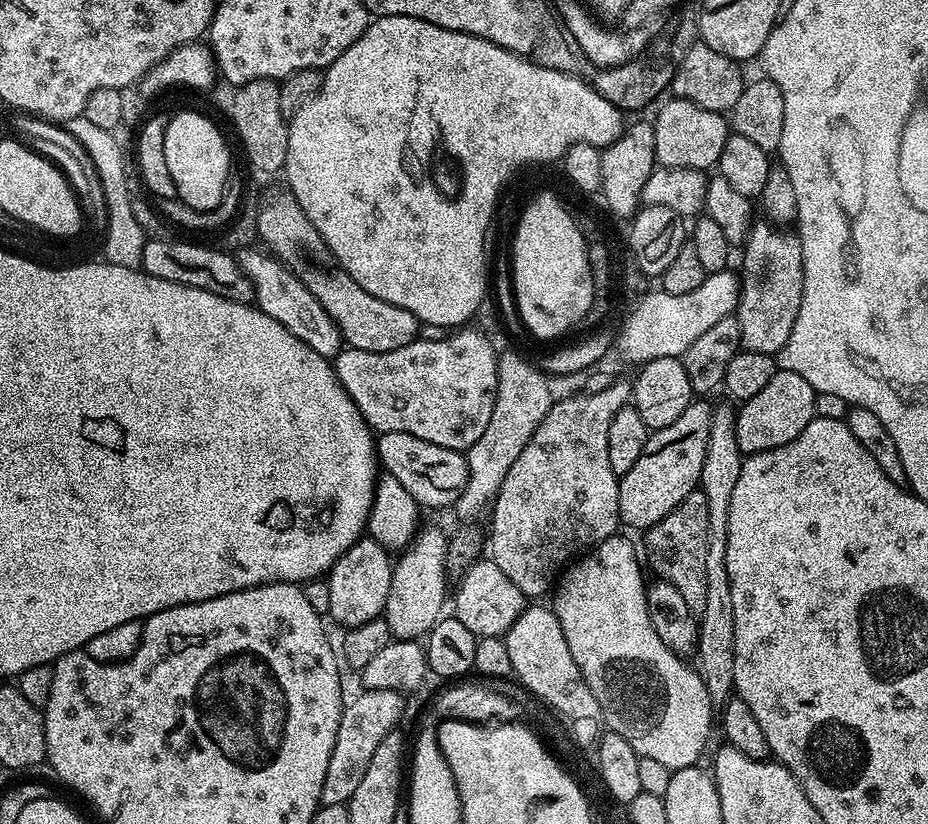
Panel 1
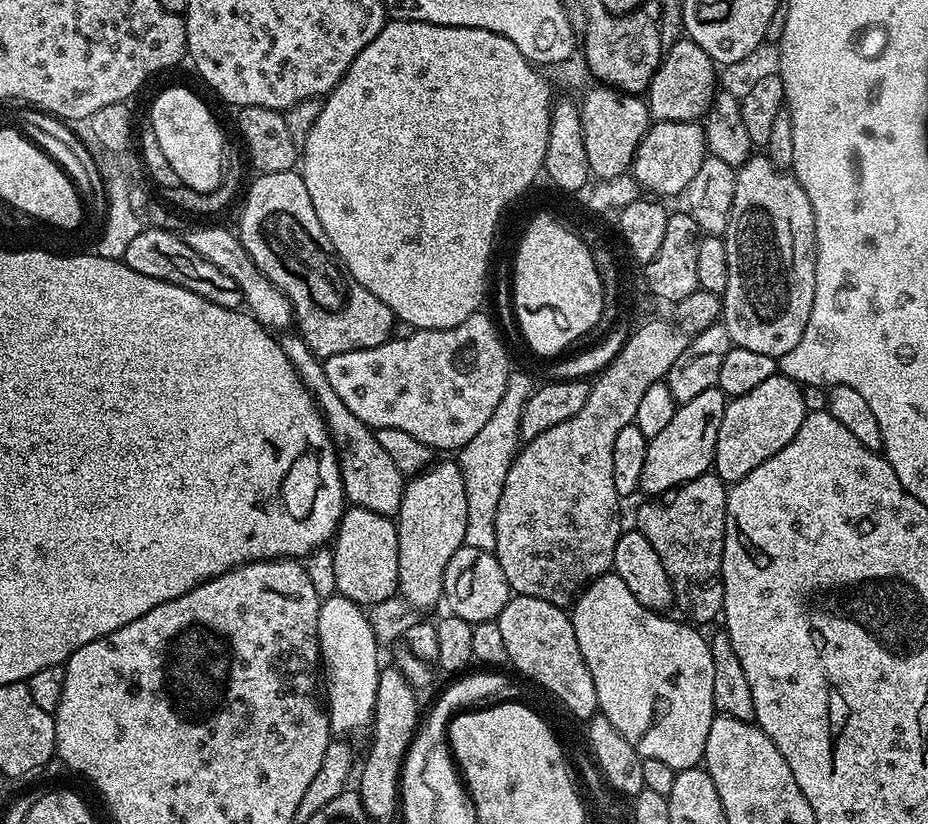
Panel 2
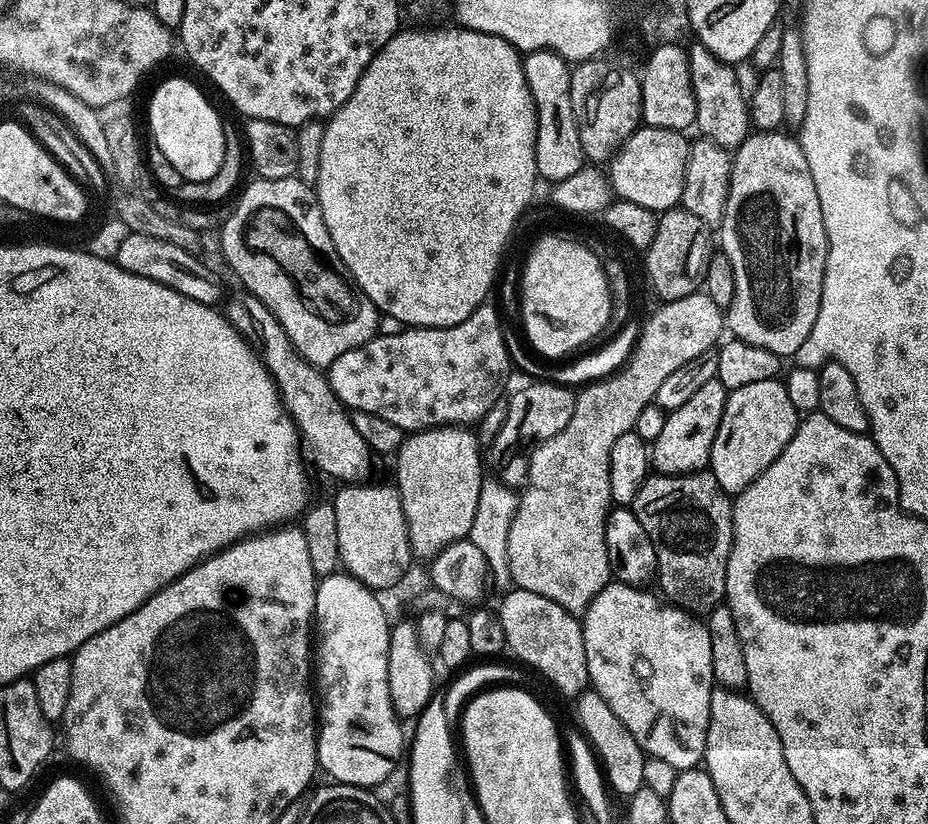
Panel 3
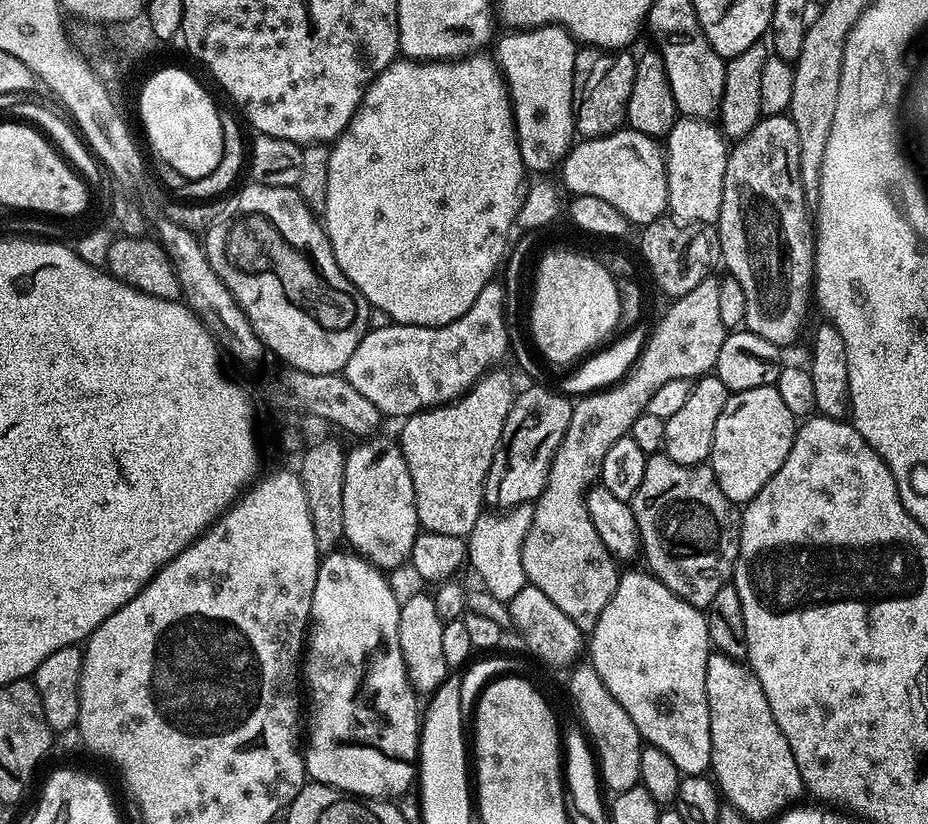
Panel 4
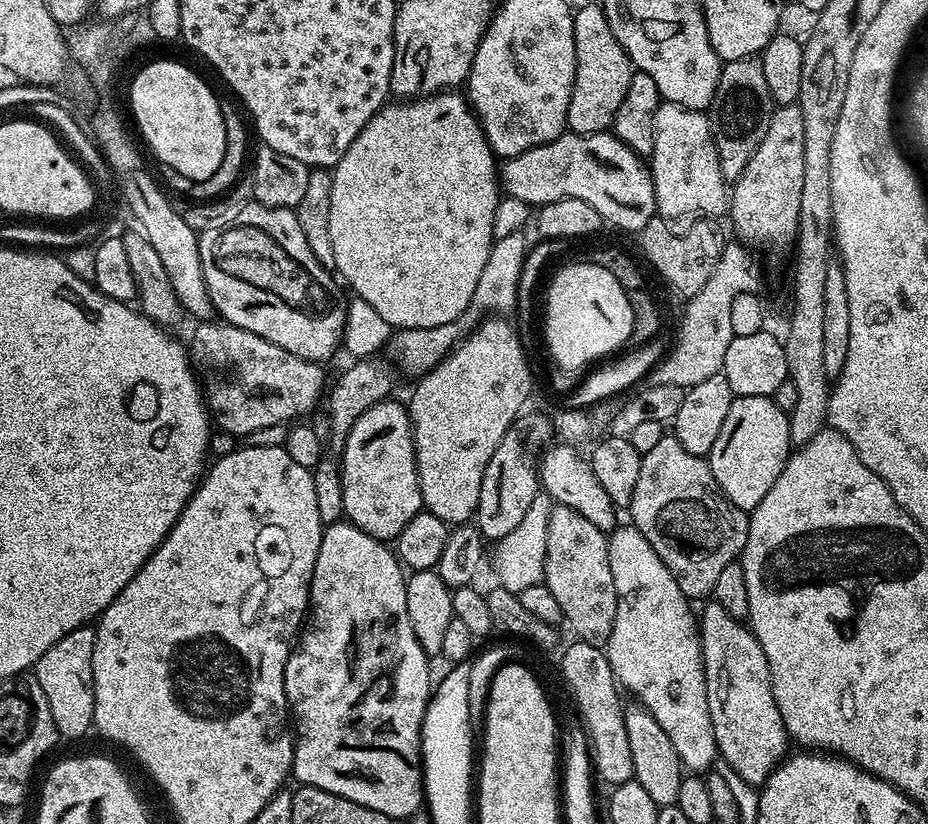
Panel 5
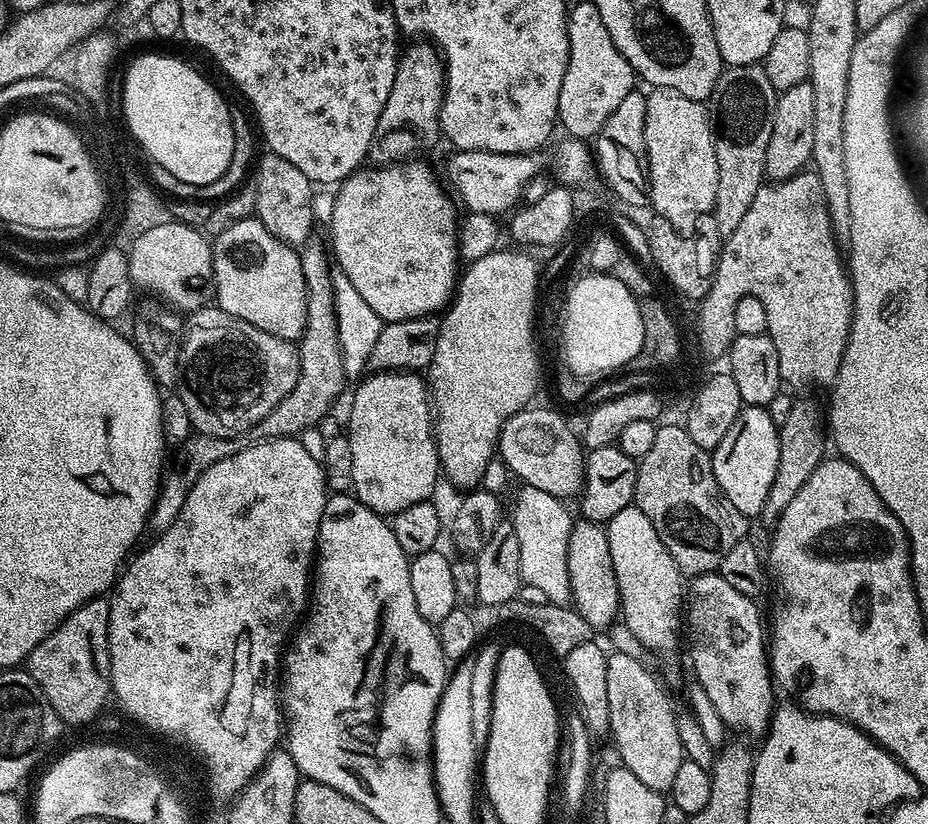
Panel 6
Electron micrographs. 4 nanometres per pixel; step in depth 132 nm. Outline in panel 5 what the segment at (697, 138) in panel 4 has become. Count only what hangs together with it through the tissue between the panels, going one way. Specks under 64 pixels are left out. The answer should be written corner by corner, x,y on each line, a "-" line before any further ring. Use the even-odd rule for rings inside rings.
661,103
656,112
656,137
650,157
650,171
656,190
656,211
669,222
712,222
715,216
729,211
730,188
720,169
720,154
716,150
714,125
704,112
695,112
677,104

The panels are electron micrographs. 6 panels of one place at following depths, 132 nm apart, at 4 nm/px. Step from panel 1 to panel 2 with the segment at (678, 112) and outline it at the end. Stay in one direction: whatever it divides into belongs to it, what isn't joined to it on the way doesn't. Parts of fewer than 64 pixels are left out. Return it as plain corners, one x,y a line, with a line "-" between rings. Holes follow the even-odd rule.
657,120
649,127
632,159
630,175
645,193
656,198
679,197
690,186
690,178
698,174
705,156
709,155
704,129
696,122

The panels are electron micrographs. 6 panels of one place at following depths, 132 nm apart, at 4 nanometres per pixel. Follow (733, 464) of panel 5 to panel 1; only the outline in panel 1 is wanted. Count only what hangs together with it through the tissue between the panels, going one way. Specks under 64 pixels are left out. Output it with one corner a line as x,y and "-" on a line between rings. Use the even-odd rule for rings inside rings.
778,370
754,398
743,401
736,412
736,441
741,453
765,452
794,442
816,416
816,391
802,374

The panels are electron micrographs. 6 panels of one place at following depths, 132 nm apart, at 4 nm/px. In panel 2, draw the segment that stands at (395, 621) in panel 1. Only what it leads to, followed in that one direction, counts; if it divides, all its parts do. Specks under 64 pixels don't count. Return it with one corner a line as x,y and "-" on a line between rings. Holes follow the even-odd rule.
440,458
411,477
404,485
400,511
396,513
394,523
398,534
399,595
417,610
439,605
444,594
446,566
456,551
464,547
466,538
466,486
462,482
459,463
452,458

